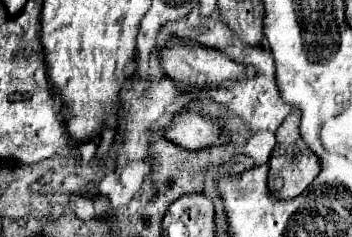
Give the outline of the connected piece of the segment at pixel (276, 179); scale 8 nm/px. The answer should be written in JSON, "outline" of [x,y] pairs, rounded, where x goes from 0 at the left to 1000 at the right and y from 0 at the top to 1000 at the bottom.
{"outline":[[[841,464],[784,549],[784,616],[778,616],[773,658],[767,658],[767,684],[761,684],[761,700],[767,700],[767,717],[761,717],[761,793],[767,793],[767,819],[778,835],[790,835],[790,844],[824,844],[824,835],[852,827],[869,802],[869,785],[909,726],[903,667],[869,616],[869,599],[852,582],[847,523],[852,523],[852,473]]]}

